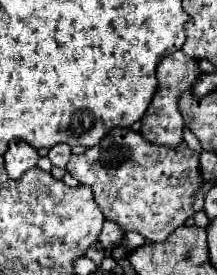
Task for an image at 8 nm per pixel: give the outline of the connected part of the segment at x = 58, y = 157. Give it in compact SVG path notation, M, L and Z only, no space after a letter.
M56 145L56 147L52 147L48 151L48 157L50 157L54 167L62 167L64 169L68 159L70 159L70 147L68 145Z

